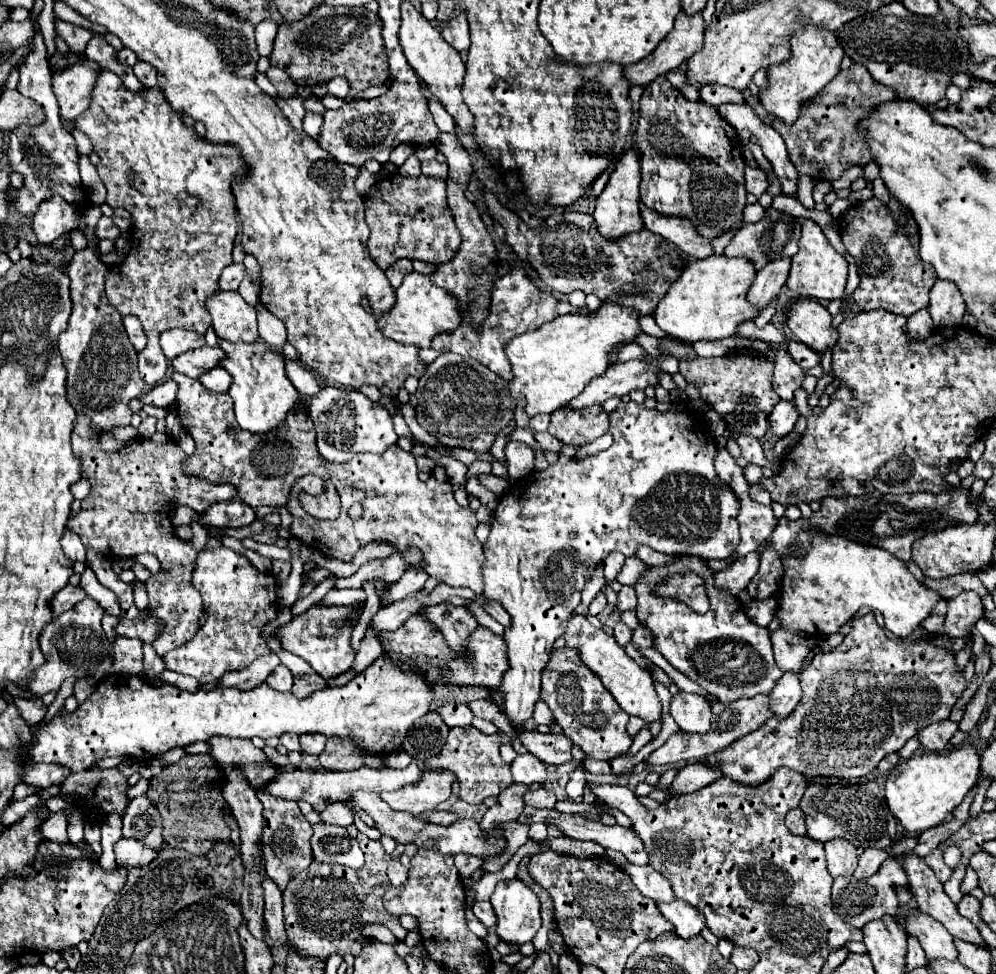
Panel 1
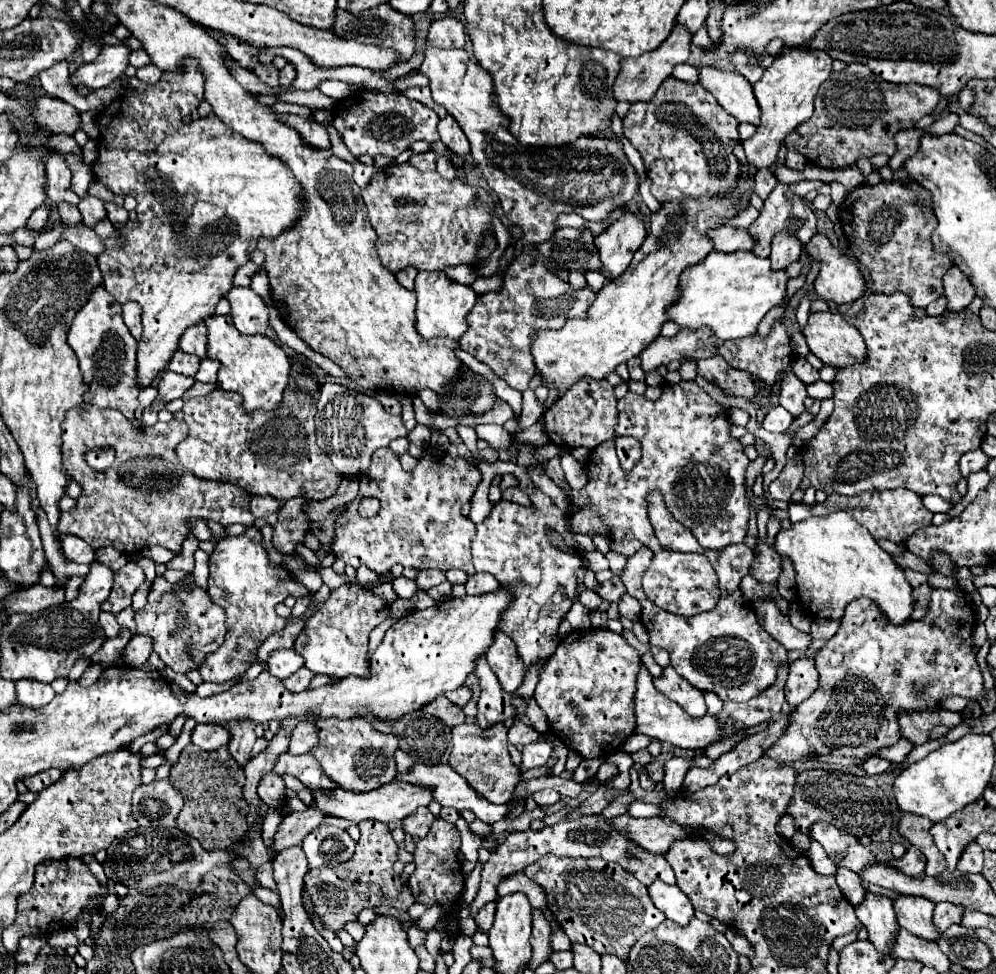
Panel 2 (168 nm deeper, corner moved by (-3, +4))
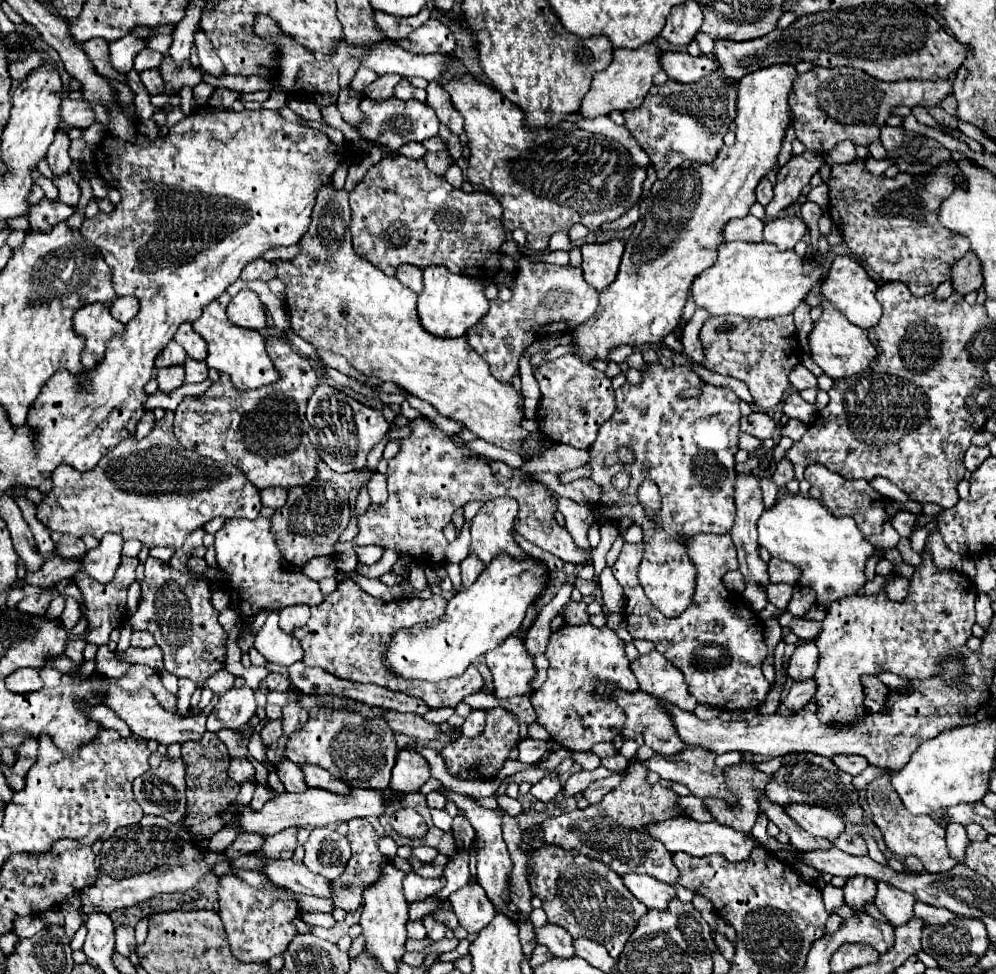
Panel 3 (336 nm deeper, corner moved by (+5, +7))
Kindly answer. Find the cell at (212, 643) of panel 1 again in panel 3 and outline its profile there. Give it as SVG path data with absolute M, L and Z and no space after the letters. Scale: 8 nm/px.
M239 519L239 521L225 521L223 529L215 533L215 551L217 551L217 565L219 571L225 573L227 583L223 591L231 597L229 609L237 613L259 613L261 609L281 609L281 603L287 605L319 605L323 595L319 591L319 583L309 579L307 575L297 575L287 571L279 565L281 553L275 545L275 539L269 531L269 519Z

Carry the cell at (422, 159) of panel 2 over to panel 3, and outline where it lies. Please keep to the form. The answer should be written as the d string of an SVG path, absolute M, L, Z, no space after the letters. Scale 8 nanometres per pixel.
M437 151L437 153L425 153L423 161L427 163L427 169L437 173L437 175L443 175L451 165L453 165L453 159L449 159L449 153L447 151Z

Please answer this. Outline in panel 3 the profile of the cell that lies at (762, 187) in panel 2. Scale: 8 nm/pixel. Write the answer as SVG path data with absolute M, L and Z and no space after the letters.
M761 179L759 185L757 185L757 189L755 189L755 193L757 193L757 201L765 207L771 201L771 197L773 197L773 185L771 185L771 181L769 179Z

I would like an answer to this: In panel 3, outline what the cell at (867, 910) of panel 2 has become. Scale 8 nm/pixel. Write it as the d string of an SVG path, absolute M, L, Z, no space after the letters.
M851 877L845 887L845 903L853 909L853 913L865 913L865 905L875 901L877 885L869 877Z

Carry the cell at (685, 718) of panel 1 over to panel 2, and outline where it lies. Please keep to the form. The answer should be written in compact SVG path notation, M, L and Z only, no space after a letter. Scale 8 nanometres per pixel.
M671 666L663 668L663 674L659 678L653 678L653 684L659 692L663 692L669 700L677 702L691 716L699 718L707 712L703 692L699 692L697 688L687 684L687 680L683 680Z

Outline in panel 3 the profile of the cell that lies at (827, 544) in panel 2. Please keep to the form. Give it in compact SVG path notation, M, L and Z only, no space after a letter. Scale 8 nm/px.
M785 495L783 499L779 499L779 503L775 503L775 507L763 511L763 515L757 521L757 531L759 531L759 545L765 547L771 553L771 557L793 563L795 567L801 569L797 585L811 587L817 595L817 605L825 609L837 599L855 595L867 583L865 563L875 553L875 547L861 535L853 517L835 517L817 499L803 495Z

